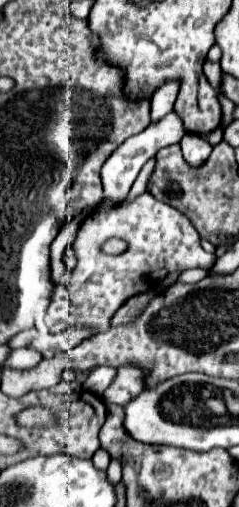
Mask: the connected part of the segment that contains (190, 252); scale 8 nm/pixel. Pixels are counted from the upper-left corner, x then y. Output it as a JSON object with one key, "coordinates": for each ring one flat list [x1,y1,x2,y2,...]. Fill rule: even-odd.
{"coordinates":[[150,191,140,193,122,207,94,209,80,225,72,247,76,253,76,267,70,271,70,285,54,285,47,310,46,321,52,333,66,331,72,325,86,325,98,329,98,333,108,331,116,307,126,303,126,297,130,299,156,289,156,285,174,271,196,267,208,271,216,263,216,257,202,249,192,223,180,211,174,211,174,207,154,199],[112,237,126,241,128,249,120,255,106,255,102,245]]}

